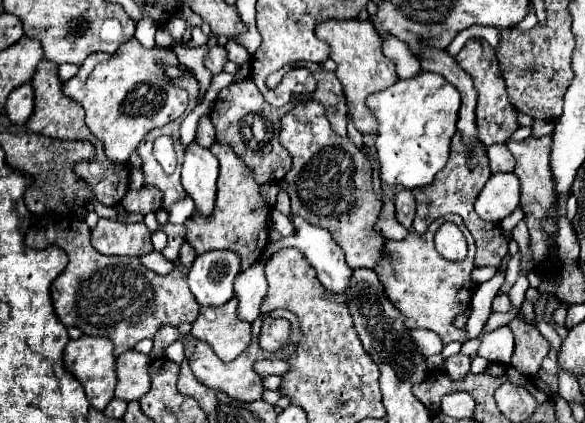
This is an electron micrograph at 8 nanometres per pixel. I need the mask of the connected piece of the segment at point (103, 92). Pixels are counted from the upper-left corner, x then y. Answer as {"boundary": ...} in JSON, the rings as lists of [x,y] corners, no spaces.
{"boundary":[[[132,38],[122,44],[116,54],[92,54],[80,66],[78,74],[62,84],[62,92],[84,108],[86,126],[104,144],[104,152],[114,164],[126,164],[130,154],[152,128],[180,118],[188,106],[186,90],[168,86],[162,80],[164,70],[156,66],[158,60],[172,66],[178,64],[172,48],[156,46],[148,50]]]}

